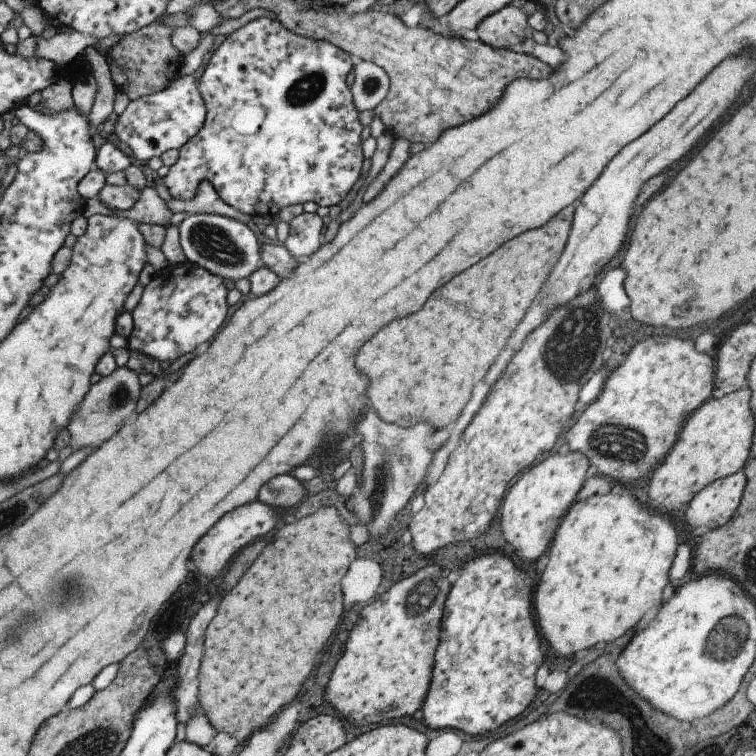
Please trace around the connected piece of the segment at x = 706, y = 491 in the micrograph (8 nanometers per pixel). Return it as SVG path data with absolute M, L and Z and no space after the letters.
M742 470L709 483L688 502L685 522L691 528L705 526L708 529L725 524L734 515L745 483Z

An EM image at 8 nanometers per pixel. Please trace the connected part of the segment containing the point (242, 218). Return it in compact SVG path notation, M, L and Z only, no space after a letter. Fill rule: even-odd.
M201 184L199 192L188 201L178 201L169 199L164 201L165 206L169 212L186 212L188 214L206 214L206 215L219 215L232 218L233 220L251 224L250 215L240 213L234 208L227 206L214 191L214 188L209 184Z

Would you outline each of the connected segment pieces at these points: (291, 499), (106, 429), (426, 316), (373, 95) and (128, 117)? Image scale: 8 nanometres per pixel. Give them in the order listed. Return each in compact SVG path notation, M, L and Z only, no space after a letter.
M283 474L283 476L273 476L259 488L259 500L271 506L281 506L281 508L296 508L299 503L306 498L307 492L301 487L300 482L295 478Z
M125 365L115 368L109 376L101 378L95 386L89 388L87 396L83 398L77 416L73 416L69 424L69 434L71 434L71 446L73 448L87 448L87 446L101 446L115 434L115 430L125 422L125 418L133 412L135 400L139 396L139 382L137 374L131 372Z
M567 206L545 226L515 236L509 244L431 292L419 314L387 324L361 348L355 366L369 378L365 398L369 392L369 404L383 422L401 428L427 422L433 430L439 430L457 420L473 386L485 376L559 260L571 214L573 206Z
M360 61L353 67L354 81L350 87L352 101L358 112L372 111L388 91L388 76L374 62Z
M192 75L179 76L162 91L128 102L116 119L114 134L129 146L137 160L148 160L166 150L178 149L201 128L206 108L196 83Z

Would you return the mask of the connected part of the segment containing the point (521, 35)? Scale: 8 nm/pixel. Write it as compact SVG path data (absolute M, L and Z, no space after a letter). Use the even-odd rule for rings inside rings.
M505 5L497 12L483 17L475 28L479 41L494 49L508 49L513 44L519 44L529 34L527 30L527 17L525 13Z

